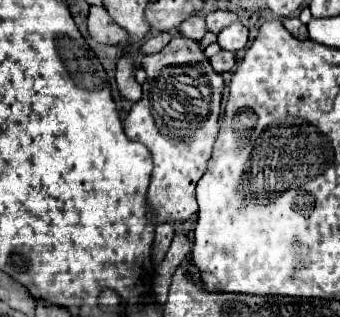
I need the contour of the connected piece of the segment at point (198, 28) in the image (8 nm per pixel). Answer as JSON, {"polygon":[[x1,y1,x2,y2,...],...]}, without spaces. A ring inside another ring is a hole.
{"polygon":[[195,14,195,16,189,16,185,18,179,26,177,26,177,32,185,38,191,38,191,40,201,40,203,34,207,32,207,26,203,24,203,16]]}

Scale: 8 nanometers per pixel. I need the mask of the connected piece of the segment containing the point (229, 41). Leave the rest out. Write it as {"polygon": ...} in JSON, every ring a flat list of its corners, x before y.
{"polygon":[[235,22,235,24,231,24,231,26,227,26,227,28,223,28,219,32,219,40,217,42,219,42,219,46,223,50,237,52,237,50,245,48,247,36,249,36,249,30,241,22]]}

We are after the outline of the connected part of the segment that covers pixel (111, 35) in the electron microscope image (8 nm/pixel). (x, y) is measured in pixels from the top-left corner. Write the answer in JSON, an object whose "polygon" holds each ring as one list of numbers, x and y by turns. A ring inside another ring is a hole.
{"polygon":[[91,6,87,26,89,26,91,38,101,44,127,44,129,42,127,30,119,28,119,24,111,20,111,16,107,14,103,6]]}

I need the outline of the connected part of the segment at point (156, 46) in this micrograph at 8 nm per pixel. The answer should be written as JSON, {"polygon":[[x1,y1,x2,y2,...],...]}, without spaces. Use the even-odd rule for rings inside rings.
{"polygon":[[161,32,161,34,157,34,157,36,151,36,151,38,147,38,143,44,141,44,141,52,143,54,157,54,157,52,161,52,165,46,167,46,167,42,173,38,173,32]]}

